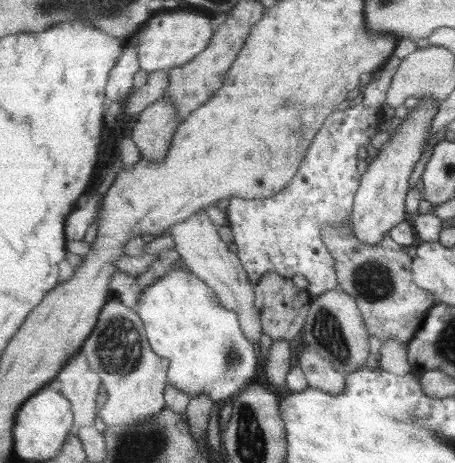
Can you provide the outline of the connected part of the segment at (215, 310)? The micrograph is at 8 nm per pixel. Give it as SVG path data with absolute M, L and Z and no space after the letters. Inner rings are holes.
M176 264L166 276L137 295L137 311L145 322L147 337L157 354L170 361L169 382L176 388L191 397L207 394L214 402L222 402L224 405L230 398L237 397L245 386L257 378L256 348L243 333L238 314L223 307L216 292L188 268Z

